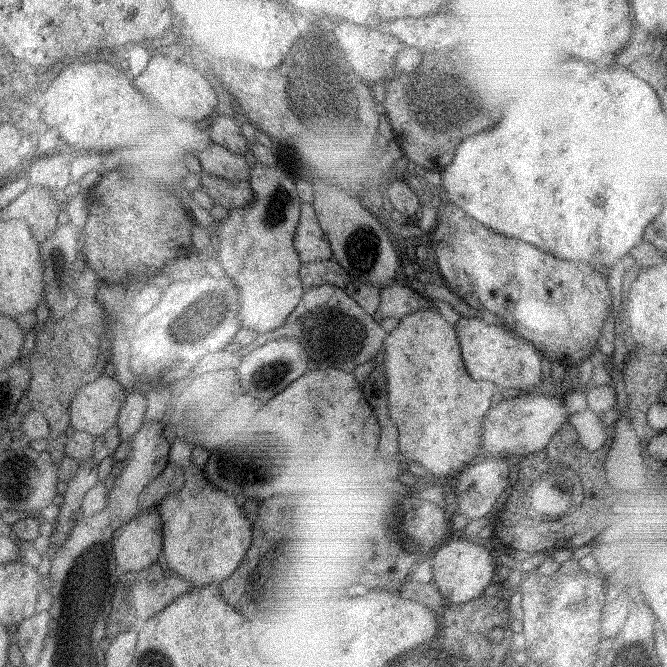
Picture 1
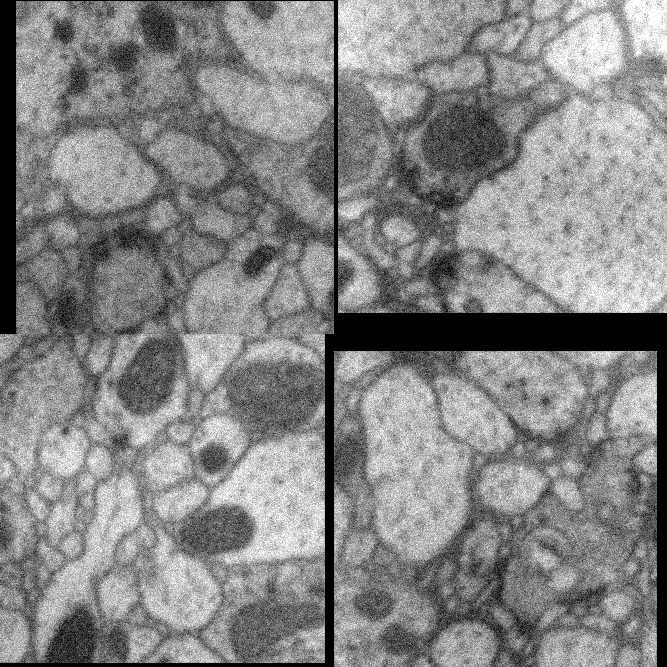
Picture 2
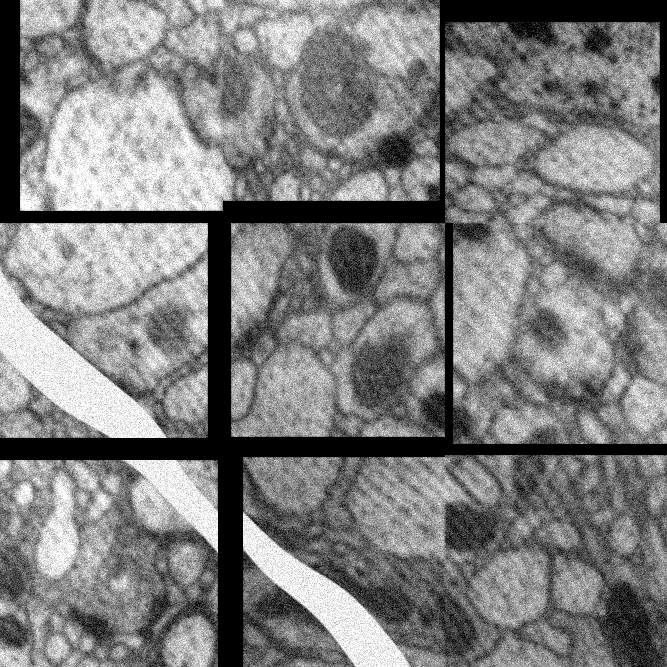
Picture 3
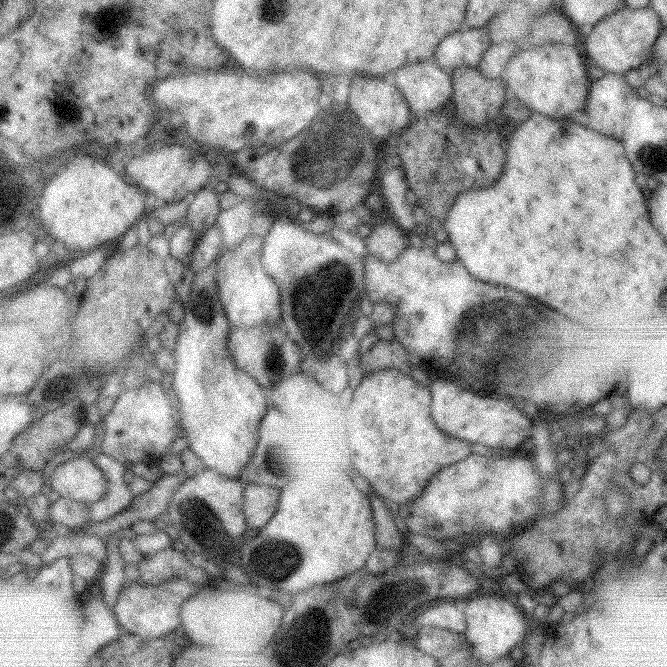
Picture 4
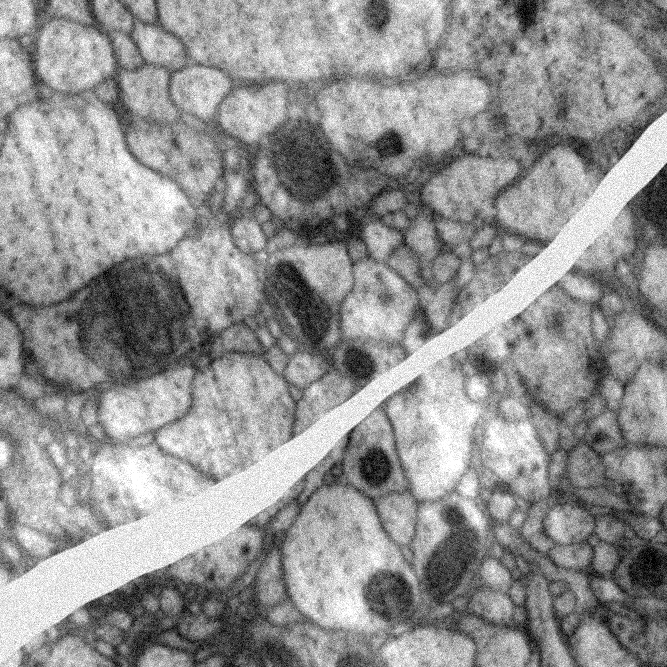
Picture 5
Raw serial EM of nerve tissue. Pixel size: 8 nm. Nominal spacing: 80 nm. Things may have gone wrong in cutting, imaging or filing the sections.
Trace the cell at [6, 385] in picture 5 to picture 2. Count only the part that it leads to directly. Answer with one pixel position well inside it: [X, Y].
[651, 406]

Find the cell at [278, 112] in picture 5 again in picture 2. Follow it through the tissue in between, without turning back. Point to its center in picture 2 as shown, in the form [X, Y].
[399, 101]

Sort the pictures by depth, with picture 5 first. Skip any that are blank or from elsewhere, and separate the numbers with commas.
5, 4, 3, 1, 2

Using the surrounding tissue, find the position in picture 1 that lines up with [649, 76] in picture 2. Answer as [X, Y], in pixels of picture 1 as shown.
[653, 47]

